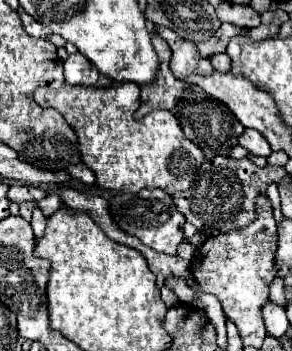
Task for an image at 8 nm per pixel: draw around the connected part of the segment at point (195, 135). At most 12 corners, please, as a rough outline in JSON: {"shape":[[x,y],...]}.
{"shape":[[150,28],[160,68],[140,86],[136,118],[178,118],[206,158],[228,156],[244,126],[222,102],[168,68],[170,46]]}

